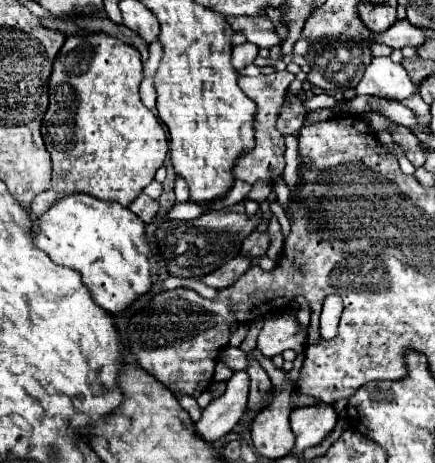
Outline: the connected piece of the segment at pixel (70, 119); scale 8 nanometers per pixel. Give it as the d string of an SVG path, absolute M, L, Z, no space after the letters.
M94 33L72 35L64 41L48 79L50 105L42 119L44 145L52 159L52 187L34 197L30 209L36 217L44 215L44 211L52 207L56 199L64 199L64 195L72 193L86 193L104 201L118 201L120 205L128 207L132 199L136 199L136 195L140 195L142 189L154 181L156 171L166 161L168 139L160 119L148 111L140 99L138 89L142 79L140 53L116 37Z

